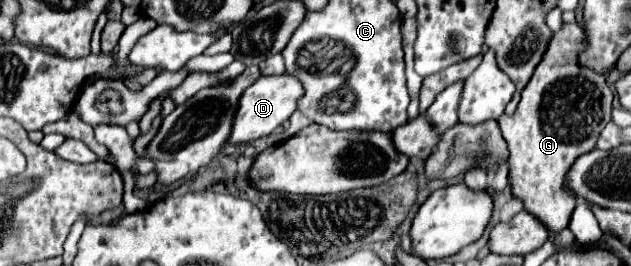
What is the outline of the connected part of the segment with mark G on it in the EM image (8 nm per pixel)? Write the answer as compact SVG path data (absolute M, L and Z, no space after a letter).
M577 22L563 24L563 28L551 36L539 66L523 88L515 114L497 120L509 148L513 194L523 200L525 210L543 220L553 234L567 228L575 208L575 196L563 192L567 168L571 168L581 154L595 148L599 132L611 122L613 92L603 76L595 76L577 64L579 48L583 48L583 28Z

